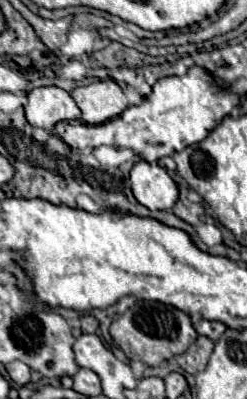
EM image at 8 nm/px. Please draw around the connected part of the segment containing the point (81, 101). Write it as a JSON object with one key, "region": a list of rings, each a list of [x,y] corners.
{"region":[[[99,80],[87,86],[79,86],[71,92],[71,96],[83,112],[81,120],[87,124],[107,122],[129,106],[123,90],[113,80]]]}

